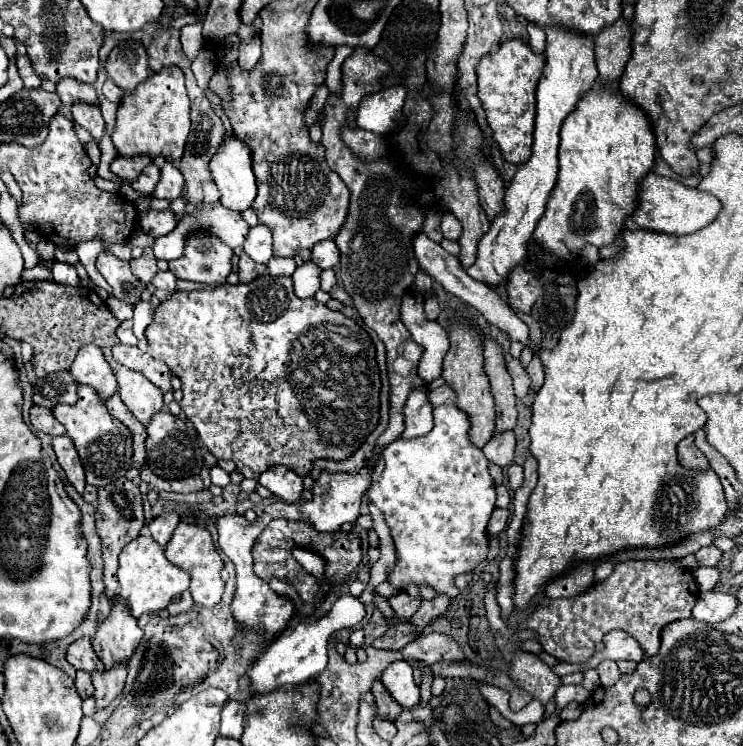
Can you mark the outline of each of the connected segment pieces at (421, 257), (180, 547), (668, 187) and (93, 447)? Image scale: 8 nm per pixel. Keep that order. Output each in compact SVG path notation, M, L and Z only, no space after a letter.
M416 233L416 237L412 239L412 247L414 247L414 253L416 253L416 259L418 259L418 263L420 263L420 267L430 275L430 277L434 277L448 293L452 293L452 295L456 295L456 297L460 297L462 301L466 301L468 305L472 305L472 307L476 307L482 315L484 315L484 319L490 323L490 325L494 325L496 329L500 329L502 333L506 333L508 337L510 337L510 341L520 341L520 343L524 343L524 347L528 347L530 351L532 351L532 341L530 341L530 333L528 333L528 327L514 315L514 311L506 305L506 301L500 297L500 295L496 295L492 289L488 289L484 283L480 283L480 281L474 281L462 267L460 267L460 261L454 257L454 255L450 255L450 253L446 253L438 243L434 243L434 241L430 241L428 237L426 237L426 233Z
M180 523L172 535L172 539L168 541L166 549L166 559L170 563L174 563L176 567L184 569L186 573L190 573L192 583L190 583L190 593L194 597L196 605L202 607L214 607L216 603L220 603L222 593L224 593L224 581L220 577L220 571L224 567L214 543L212 543L212 535L208 529L196 527L196 525L188 525L188 523Z
M650 171L640 183L638 209L632 213L630 219L642 229L670 233L670 235L684 235L684 233L698 231L704 225L710 225L716 219L720 209L722 209L720 201L712 197L710 193L690 189L682 185L680 181L674 181L674 179L668 179Z
M78 385L78 403L58 405L52 411L56 419L66 427L68 437L76 445L82 467L86 471L86 483L94 487L104 487L124 477L124 473L132 467L132 433L108 413L106 405L98 399L94 389L86 385Z

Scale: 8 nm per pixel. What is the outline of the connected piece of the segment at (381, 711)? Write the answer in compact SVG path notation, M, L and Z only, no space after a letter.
M380 679L372 685L370 691L372 691L374 701L376 701L376 707L378 707L378 717L384 717L388 721L394 721L404 711L404 707L392 699L392 695L388 693L388 689L384 687L384 683Z

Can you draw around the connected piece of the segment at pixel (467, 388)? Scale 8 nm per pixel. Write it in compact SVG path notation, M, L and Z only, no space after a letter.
M452 325L450 329L450 351L444 357L444 371L442 377L448 385L454 387L458 395L458 409L462 409L470 417L470 439L476 447L484 447L492 433L496 423L496 411L494 411L494 399L490 395L490 381L484 371L484 357L482 357L482 337L476 331L476 327L468 325Z

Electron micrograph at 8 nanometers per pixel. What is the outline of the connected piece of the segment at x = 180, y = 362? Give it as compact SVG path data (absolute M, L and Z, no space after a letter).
M256 277L250 283L238 285L220 285L214 289L202 291L174 291L170 299L160 303L154 311L154 321L146 329L148 339L148 355L164 361L172 375L182 381L182 401L180 407L184 415L194 423L201 443L208 447L208 451L216 459L230 459L236 463L238 471L244 477L258 477L260 473L268 471L274 465L284 465L292 469L296 475L308 475L312 471L312 463L316 459L334 459L342 461L348 459L364 439L376 429L380 421L380 373L376 373L376 351L370 335L350 317L344 317L340 311L332 311L326 305L318 303L316 299L300 299L294 295L292 277Z

